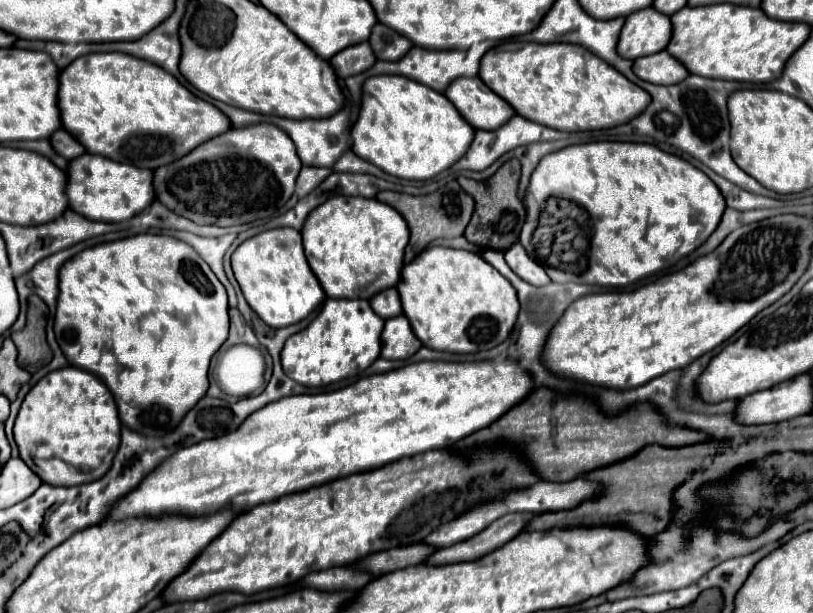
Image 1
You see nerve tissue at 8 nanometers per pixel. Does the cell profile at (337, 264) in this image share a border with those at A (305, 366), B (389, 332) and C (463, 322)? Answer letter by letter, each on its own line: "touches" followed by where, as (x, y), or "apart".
A: touches (348, 299)
B: apart
C: touches (400, 275)

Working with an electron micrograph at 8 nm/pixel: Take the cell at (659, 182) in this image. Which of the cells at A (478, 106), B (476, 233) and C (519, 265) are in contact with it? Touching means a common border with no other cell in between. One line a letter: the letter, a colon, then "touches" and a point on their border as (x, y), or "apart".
A: apart
B: touches (524, 217)
C: touches (534, 261)

